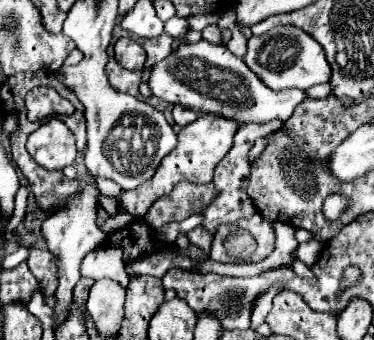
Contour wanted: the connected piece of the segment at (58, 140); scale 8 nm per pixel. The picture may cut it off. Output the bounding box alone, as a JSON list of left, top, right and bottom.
[26,117,78,171]

